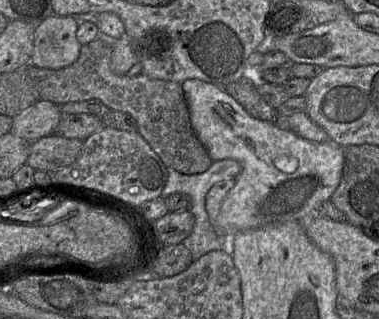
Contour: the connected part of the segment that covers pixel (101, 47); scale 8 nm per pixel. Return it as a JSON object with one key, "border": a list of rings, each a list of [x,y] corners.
{"border":[[[98,37],[82,45],[78,59],[70,66],[53,70],[38,68],[29,63],[28,75],[39,92],[41,100],[48,100],[57,105],[92,99],[99,100],[110,110],[130,114],[138,125],[139,134],[148,142],[167,168],[171,168],[185,175],[205,172],[213,161],[191,127],[182,85],[174,81],[153,79],[142,73],[133,77],[118,75],[113,72],[111,68],[111,54],[112,46]]]}

